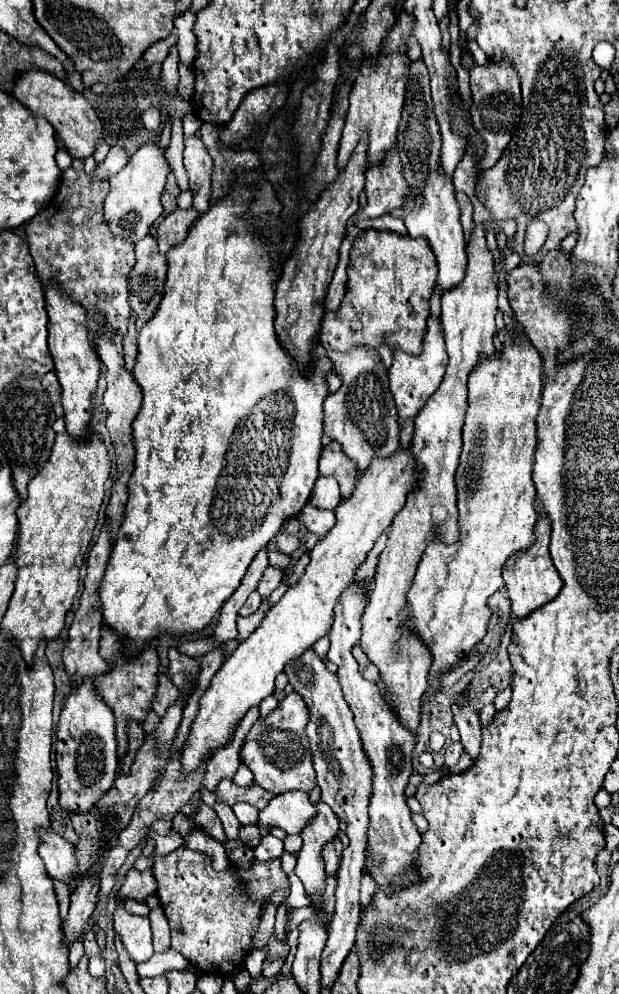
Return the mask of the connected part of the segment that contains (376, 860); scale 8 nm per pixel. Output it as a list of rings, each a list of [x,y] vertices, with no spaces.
[[[357,581],[343,591],[343,597],[335,605],[335,617],[333,625],[329,629],[329,641],[331,649],[327,653],[329,661],[333,661],[339,671],[339,683],[343,687],[345,701],[349,703],[353,715],[355,715],[355,725],[361,733],[363,739],[363,749],[371,759],[373,767],[373,795],[369,801],[369,857],[365,861],[369,873],[377,881],[377,889],[383,889],[385,893],[399,891],[405,885],[411,885],[417,877],[411,871],[415,865],[417,857],[417,847],[421,845],[421,835],[417,827],[411,821],[411,809],[405,803],[405,787],[411,775],[411,753],[415,747],[415,735],[405,729],[397,715],[383,703],[381,693],[375,683],[363,679],[357,671],[357,661],[351,655],[351,647],[359,641],[361,637],[361,613],[365,609],[365,597],[357,593]]]

